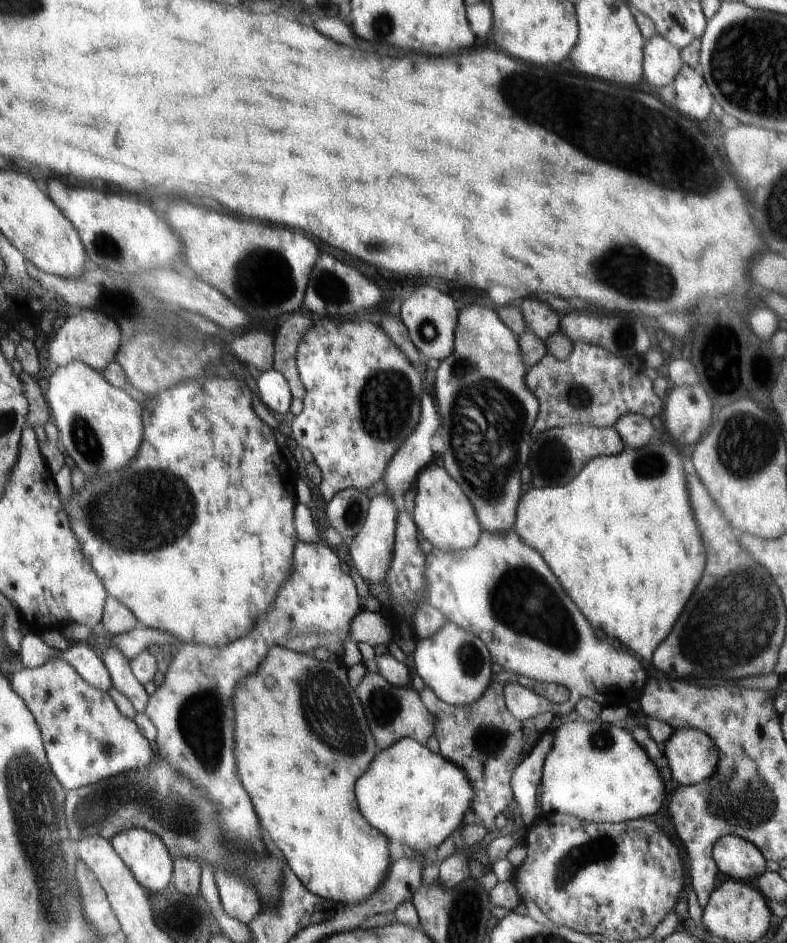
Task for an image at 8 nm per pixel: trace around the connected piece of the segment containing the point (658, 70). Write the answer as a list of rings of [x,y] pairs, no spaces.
[[[654,33],[645,46],[645,77],[650,86],[670,86],[681,72],[684,60],[681,51],[661,34]]]

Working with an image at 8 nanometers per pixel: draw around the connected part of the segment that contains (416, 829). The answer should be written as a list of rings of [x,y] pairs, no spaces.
[[[403,738],[388,749],[380,750],[380,752],[376,754],[376,758],[372,760],[368,770],[366,770],[366,772],[364,772],[364,774],[362,774],[362,776],[356,781],[355,795],[361,813],[364,818],[370,822],[370,825],[374,826],[374,828],[378,829],[382,834],[385,834],[386,838],[389,838],[391,844],[394,845],[401,853],[415,853],[422,855],[429,864],[431,861],[435,860],[435,853],[436,848],[438,848],[438,844],[442,844],[442,842],[444,842],[450,834],[452,835],[452,832],[454,832],[456,828],[464,822],[464,816],[466,812],[472,808],[472,802],[474,800],[474,796],[476,796],[476,792],[472,783],[469,782],[468,775],[466,775],[465,771],[463,771],[461,767],[458,767],[457,764],[454,764],[452,761],[444,758],[444,756],[440,754],[432,754],[426,745],[419,743],[414,739]]]

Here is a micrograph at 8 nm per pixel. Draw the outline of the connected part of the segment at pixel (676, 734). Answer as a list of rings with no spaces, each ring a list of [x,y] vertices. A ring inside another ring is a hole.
[[[697,728],[675,730],[665,742],[663,754],[674,780],[684,786],[712,777],[720,762],[716,743]]]

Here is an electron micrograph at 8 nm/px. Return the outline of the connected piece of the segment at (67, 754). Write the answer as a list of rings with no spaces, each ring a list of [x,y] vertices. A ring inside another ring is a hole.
[[[56,657],[37,669],[25,667],[12,682],[43,730],[50,764],[66,792],[149,767],[154,762],[156,748],[138,723],[122,714],[109,691],[92,686],[65,658]]]

